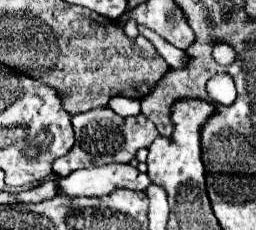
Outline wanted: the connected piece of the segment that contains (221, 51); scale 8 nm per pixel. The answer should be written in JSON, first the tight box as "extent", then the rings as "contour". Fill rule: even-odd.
{"extent":[214,41,236,65],"contour":[[[216,41],[214,43],[214,59],[220,63],[220,65],[232,65],[236,61],[236,49],[224,41]]]}

